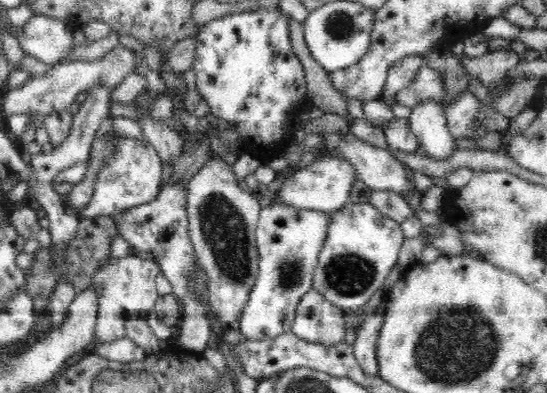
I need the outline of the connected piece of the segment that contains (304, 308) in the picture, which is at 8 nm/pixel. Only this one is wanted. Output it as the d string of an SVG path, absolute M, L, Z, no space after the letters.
M311 289L297 305L292 333L309 342L335 345L345 338L344 318L342 309L329 303L317 290Z

